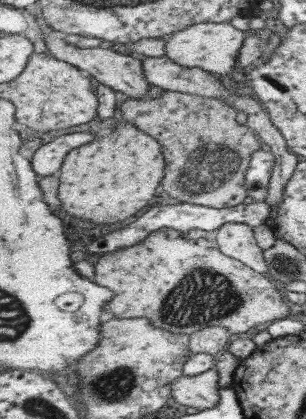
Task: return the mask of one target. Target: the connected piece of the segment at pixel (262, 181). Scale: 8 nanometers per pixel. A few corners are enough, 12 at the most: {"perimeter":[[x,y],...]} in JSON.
{"perimeter":[[268,148],[253,154],[245,175],[248,196],[266,201],[275,155]]}

